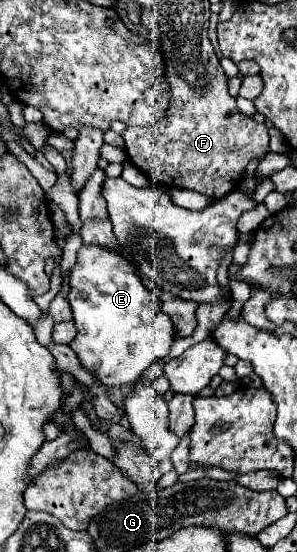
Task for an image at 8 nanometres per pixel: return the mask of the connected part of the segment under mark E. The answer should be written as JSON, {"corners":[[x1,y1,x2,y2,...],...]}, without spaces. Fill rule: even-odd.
{"corners":[[81,246,77,254,77,264,73,266,69,282,71,282,69,304,71,304,73,322,77,328,77,336,73,338,69,346,77,354,81,366,97,378,97,384,107,388,135,384,151,362,169,354,169,348,175,340,171,318,167,318,159,302,151,298,151,292,143,284,143,278,137,274,131,260,103,246]]}

